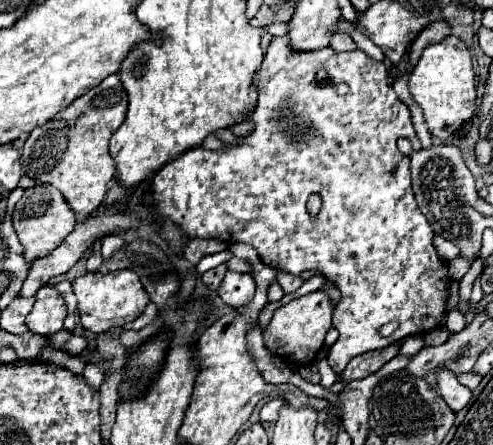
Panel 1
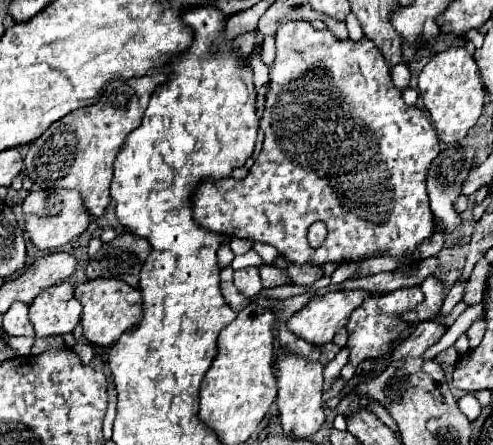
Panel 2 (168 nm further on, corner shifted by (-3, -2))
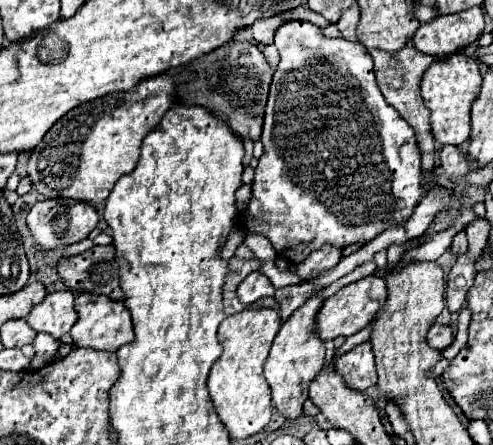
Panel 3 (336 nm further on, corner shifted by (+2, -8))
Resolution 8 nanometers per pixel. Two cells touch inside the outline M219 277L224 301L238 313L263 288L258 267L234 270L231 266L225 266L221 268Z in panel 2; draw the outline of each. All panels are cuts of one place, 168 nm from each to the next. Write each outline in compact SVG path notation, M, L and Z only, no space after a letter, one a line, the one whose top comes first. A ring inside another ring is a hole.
M225 266L221 268L219 277L220 277L220 289L223 294L224 301L226 304L233 308L234 311L241 312L241 310L248 305L250 298L246 298L243 294L238 292L238 289L233 284L233 273L234 269L231 266Z
M245 267L235 270L233 273L233 284L238 289L238 292L246 296L246 298L257 296L258 292L263 288L258 267Z

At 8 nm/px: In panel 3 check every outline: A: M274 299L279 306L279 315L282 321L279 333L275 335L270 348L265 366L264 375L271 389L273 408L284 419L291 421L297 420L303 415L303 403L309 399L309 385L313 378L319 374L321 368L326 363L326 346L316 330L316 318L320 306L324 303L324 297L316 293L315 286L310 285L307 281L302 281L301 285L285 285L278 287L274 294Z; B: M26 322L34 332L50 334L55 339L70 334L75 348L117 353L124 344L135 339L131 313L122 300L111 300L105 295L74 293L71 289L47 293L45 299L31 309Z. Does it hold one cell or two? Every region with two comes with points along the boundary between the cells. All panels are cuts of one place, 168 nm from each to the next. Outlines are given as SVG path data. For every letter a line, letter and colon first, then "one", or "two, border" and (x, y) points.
A: two, border (315, 293), (298, 308), (282, 323)
B: two, border (76, 293), (73, 307), (77, 318), (68, 333)

